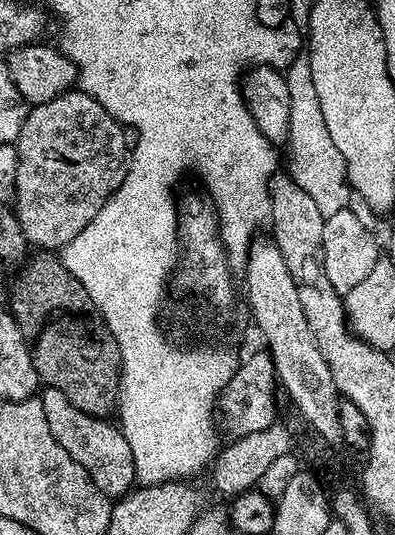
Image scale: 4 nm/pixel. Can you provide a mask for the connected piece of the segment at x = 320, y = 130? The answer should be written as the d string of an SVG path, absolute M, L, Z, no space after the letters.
M299 54L293 64L285 71L291 101L291 119L289 120L290 167L288 173L296 180L300 188L314 201L323 218L335 215L344 210L352 198L349 182L346 181L346 165L339 149L328 134L320 111L320 100L317 99L315 84L312 82L310 57Z

